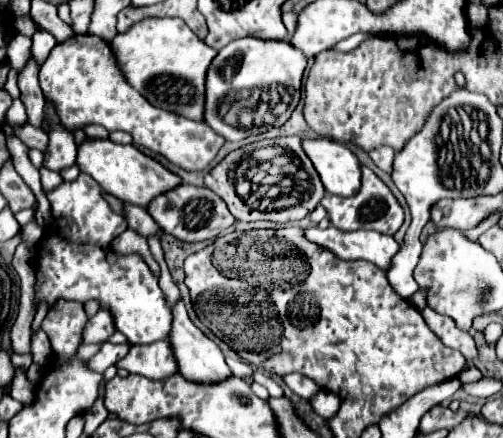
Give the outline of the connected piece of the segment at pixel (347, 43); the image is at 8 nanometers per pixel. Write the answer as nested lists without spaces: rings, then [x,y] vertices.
[[[354,34],[354,36],[350,36],[350,38],[344,38],[340,44],[336,44],[336,48],[338,48],[338,50],[352,50],[352,48],[356,48],[360,42],[368,40],[368,36],[370,36],[370,34]]]

